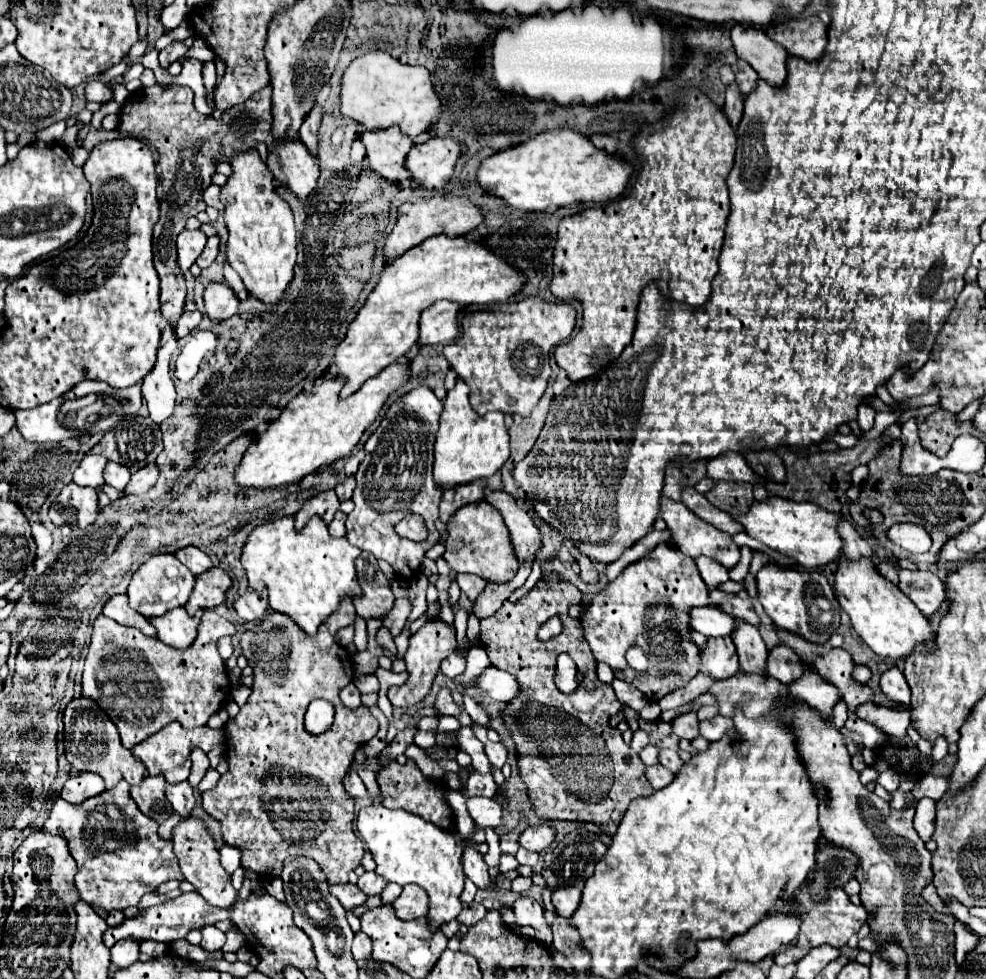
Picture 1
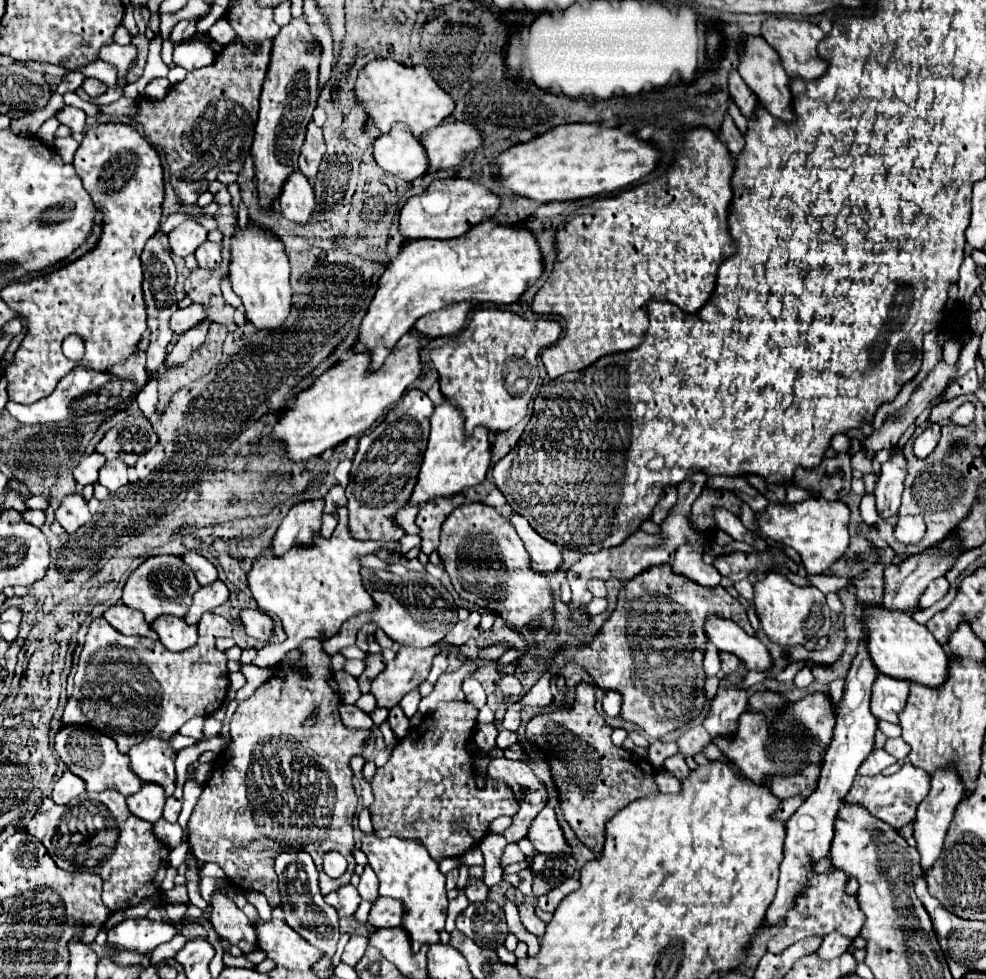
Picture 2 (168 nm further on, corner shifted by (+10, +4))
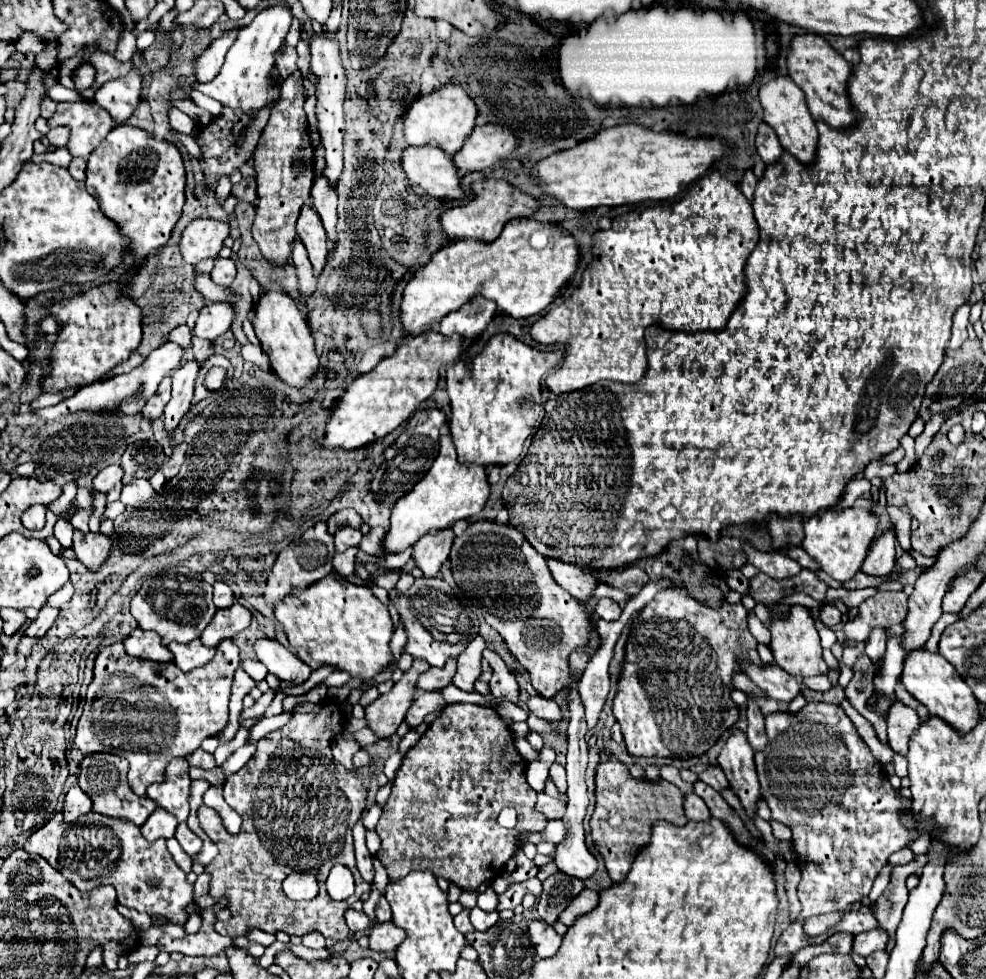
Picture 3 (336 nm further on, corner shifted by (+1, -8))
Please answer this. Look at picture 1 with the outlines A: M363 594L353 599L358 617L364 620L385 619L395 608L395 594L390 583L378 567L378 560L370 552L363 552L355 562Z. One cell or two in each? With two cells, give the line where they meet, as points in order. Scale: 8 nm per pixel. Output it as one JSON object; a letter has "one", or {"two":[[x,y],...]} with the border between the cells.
{"A":"one"}

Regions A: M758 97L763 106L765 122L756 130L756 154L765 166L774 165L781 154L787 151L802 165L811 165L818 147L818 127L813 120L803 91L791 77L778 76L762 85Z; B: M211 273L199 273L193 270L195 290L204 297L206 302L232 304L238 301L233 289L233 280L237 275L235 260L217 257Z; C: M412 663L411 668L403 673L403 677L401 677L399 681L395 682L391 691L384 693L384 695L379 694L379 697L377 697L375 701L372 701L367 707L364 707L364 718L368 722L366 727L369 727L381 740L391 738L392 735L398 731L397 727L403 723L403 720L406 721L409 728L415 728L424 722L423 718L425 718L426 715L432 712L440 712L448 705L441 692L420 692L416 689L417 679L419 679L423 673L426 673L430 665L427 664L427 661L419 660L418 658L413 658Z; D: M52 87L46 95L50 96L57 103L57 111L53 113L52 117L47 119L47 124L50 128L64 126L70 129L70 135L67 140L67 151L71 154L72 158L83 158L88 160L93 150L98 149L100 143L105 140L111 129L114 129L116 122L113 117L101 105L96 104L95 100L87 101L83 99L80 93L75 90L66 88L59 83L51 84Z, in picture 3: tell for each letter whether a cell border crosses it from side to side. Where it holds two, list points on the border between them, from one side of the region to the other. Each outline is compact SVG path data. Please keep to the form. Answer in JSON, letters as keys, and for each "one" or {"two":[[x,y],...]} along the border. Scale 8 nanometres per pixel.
{"A":{"two":[[765,122],[772,128],[784,150]]},"B":{"two":[[210,273],[210,278],[215,283],[231,286]]},"C":{"two":[[418,690],[406,710],[404,720]]},"D":{"two":[[86,101],[72,102],[58,102]]}}

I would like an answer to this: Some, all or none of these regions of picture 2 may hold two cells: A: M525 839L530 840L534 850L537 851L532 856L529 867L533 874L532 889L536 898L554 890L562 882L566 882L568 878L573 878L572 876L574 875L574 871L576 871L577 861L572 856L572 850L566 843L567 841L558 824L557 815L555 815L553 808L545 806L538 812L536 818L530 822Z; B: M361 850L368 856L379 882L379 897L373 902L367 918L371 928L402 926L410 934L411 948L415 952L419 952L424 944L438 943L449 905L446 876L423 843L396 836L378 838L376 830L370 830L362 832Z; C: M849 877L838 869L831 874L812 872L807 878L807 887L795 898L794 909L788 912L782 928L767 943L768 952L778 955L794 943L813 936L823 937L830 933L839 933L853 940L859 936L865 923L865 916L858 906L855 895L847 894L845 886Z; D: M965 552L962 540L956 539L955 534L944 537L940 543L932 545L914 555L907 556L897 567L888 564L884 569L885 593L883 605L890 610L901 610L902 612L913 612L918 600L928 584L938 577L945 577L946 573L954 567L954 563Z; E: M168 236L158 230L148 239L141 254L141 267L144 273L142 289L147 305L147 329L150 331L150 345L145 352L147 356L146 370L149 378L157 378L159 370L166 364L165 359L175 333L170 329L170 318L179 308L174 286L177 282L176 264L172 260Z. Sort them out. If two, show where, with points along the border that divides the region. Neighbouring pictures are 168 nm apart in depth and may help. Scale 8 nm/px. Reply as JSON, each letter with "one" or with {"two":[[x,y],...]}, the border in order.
{"A":{"two":[[536,852],[554,854],[571,854]]},"B":{"two":[[379,896],[391,896],[401,902],[403,910],[401,925]]},"C":"one","D":"one","E":"one"}

